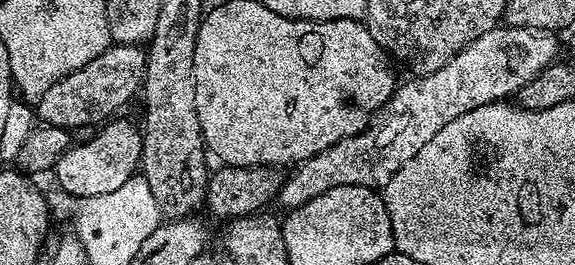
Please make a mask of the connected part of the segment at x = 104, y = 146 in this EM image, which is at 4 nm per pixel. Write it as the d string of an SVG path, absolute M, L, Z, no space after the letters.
M111 119L102 127L96 128L88 141L72 144L71 148L57 159L53 176L60 190L74 197L96 197L117 191L129 179L136 176L140 168L139 160L143 150L143 134L140 126L131 121Z

